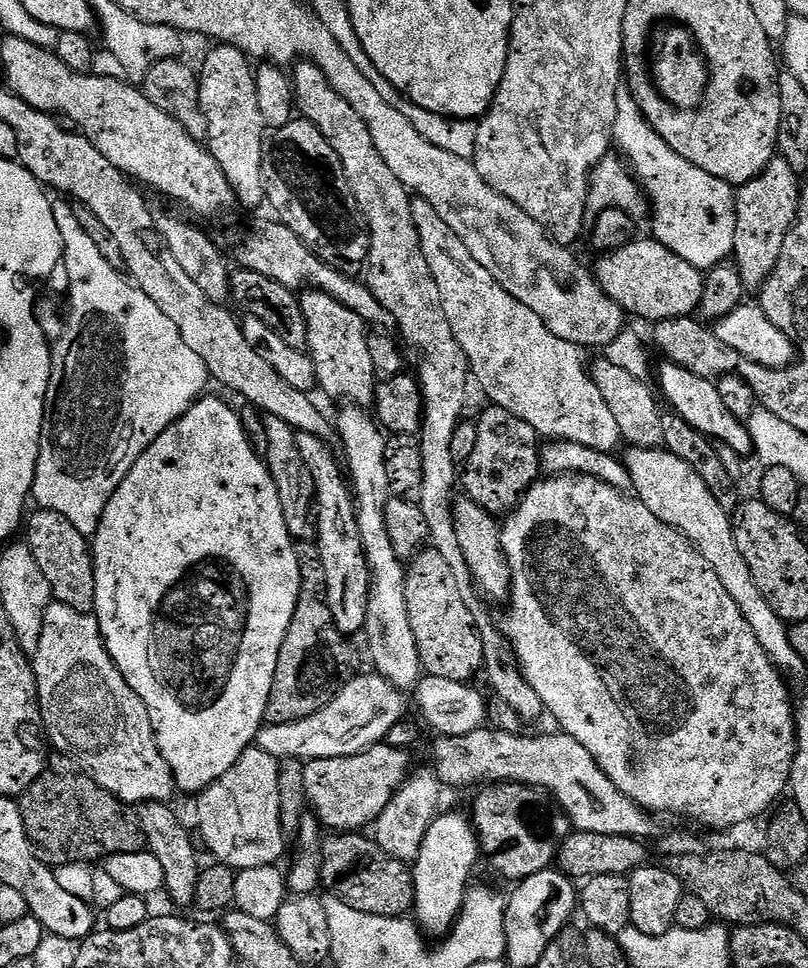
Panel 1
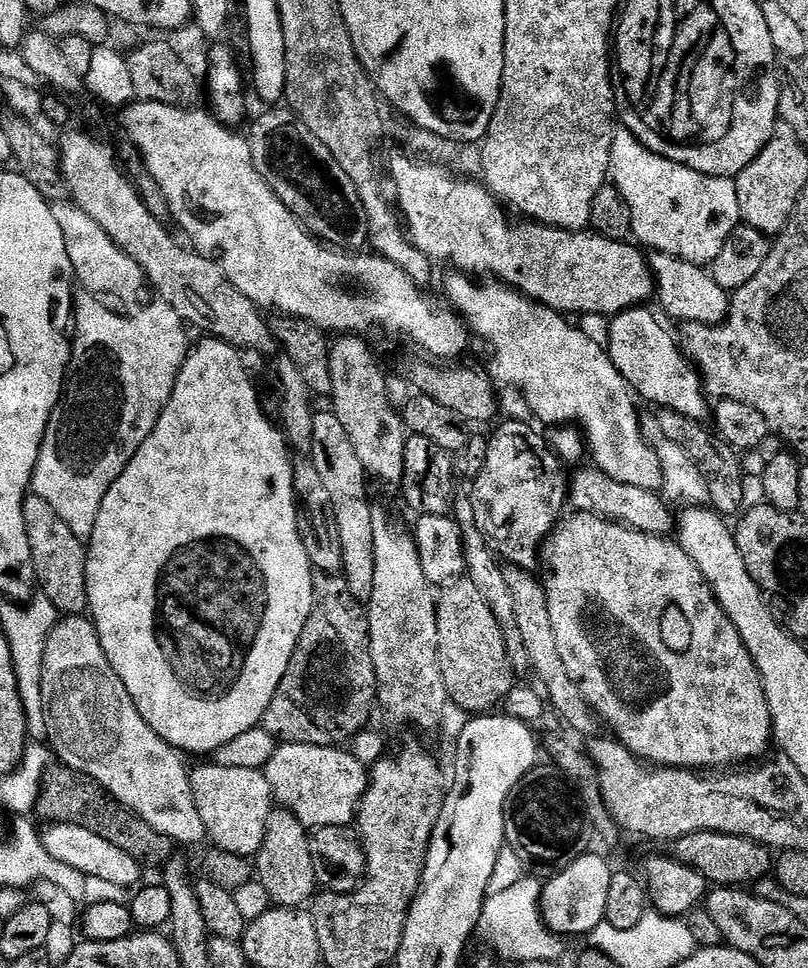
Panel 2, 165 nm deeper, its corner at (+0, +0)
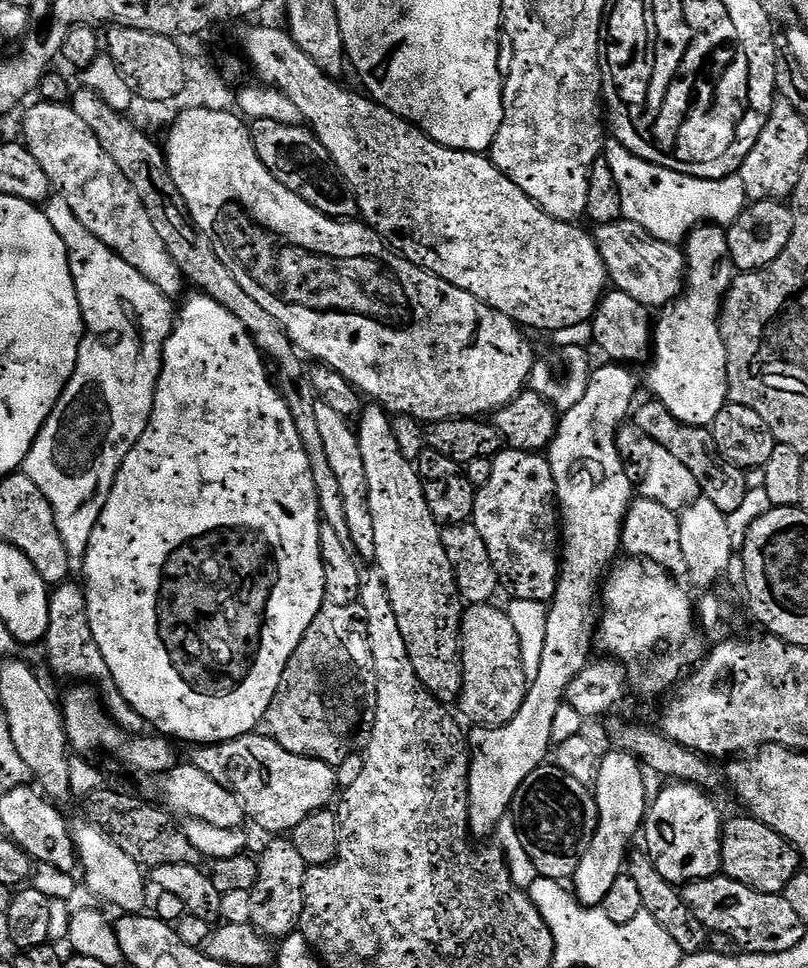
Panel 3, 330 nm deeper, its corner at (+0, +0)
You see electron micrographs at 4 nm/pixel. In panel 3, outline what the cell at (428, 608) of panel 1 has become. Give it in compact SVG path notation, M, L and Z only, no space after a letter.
M495 603L468 604L464 609L464 620L460 624L460 658L464 662L464 685L458 697L458 705L476 726L497 728L514 718L522 710L522 702L528 693L530 678L522 666L522 650L518 646L518 634L510 623L507 611L496 608Z

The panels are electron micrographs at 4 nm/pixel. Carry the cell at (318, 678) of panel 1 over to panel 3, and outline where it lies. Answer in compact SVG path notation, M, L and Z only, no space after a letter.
M325 603L314 622L310 622L310 630L306 630L302 642L298 642L298 650L294 650L290 662L286 662L282 682L278 682L278 690L264 715L262 732L278 742L278 746L290 750L290 754L339 766L346 758L367 748L378 706L378 678L374 674L370 642L362 631L361 616L359 607Z

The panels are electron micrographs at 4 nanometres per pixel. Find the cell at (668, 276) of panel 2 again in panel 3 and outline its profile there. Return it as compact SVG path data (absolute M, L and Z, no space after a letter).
M623 218L612 224L599 225L594 239L615 291L630 294L634 302L649 310L663 309L683 293L686 287L686 256L677 245L662 242L642 230L642 226Z

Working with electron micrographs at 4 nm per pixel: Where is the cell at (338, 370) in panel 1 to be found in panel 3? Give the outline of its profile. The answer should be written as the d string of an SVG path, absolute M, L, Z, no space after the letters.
M369 403L358 417L356 437L366 469L370 518L374 518L374 564L384 577L388 597L394 606L394 618L398 618L398 630L402 630L402 638L406 638L406 650L414 662L414 671L422 686L426 686L426 690L441 702L455 701L464 685L464 662L460 658L460 624L464 620L466 604L456 587L456 571L450 566L450 558L446 558L446 550L440 537L441 525L436 523L434 514L430 514L430 506L426 506L426 494L422 494L417 465L408 460L398 447L392 429L392 416L379 404Z

